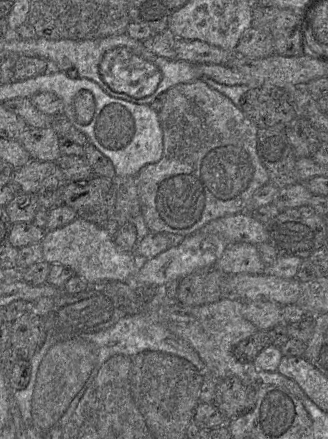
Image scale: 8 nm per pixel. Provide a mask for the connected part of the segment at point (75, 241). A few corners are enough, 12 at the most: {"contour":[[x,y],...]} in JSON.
{"contour":[[78,217],[40,244],[43,261],[90,286],[131,281],[142,266]]}

